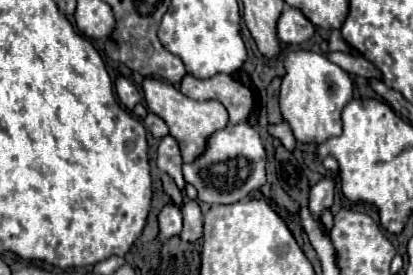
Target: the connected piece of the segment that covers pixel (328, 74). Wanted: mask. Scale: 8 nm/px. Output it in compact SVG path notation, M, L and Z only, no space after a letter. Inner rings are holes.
M291 52L285 58L285 76L281 82L279 106L283 120L289 124L293 136L301 144L319 144L343 132L341 112L353 98L353 84L349 74L333 64L327 56L315 52Z

